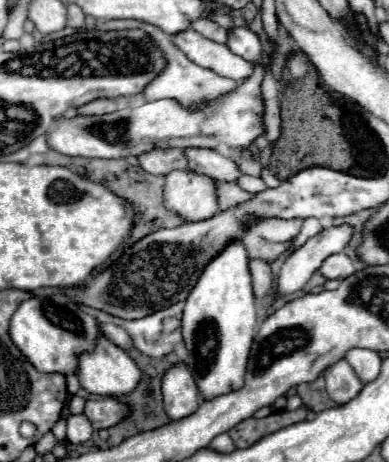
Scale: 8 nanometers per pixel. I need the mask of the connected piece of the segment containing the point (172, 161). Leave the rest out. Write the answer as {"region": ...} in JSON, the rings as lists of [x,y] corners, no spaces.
{"region":[[[154,148],[138,156],[140,168],[150,174],[166,176],[170,170],[188,170],[186,156],[178,148]]]}

